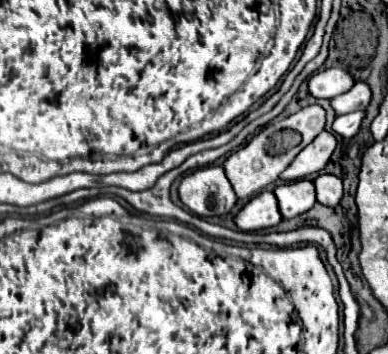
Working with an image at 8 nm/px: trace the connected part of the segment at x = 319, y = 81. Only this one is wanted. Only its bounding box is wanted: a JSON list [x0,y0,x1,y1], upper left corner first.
[309,67,355,99]

